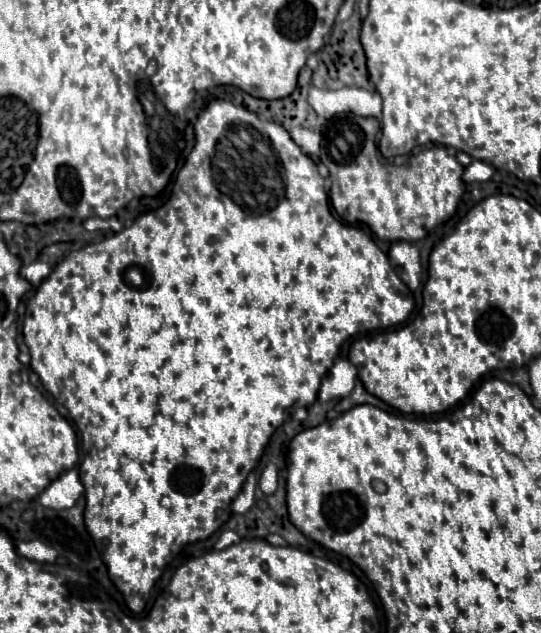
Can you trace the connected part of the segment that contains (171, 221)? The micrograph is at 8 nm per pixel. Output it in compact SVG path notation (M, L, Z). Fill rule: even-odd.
M216 99L212 101L198 117L196 125L196 145L192 149L192 153L188 155L186 159L186 165L180 169L176 181L174 181L174 187L172 187L172 195L170 199L158 209L158 211L152 211L152 213L146 213L142 217L138 217L134 221L132 227L120 231L120 233L114 233L112 237L104 239L102 243L96 243L96 245L86 245L82 247L80 251L72 253L70 257L66 257L60 265L56 265L56 269L52 271L52 275L48 279L44 279L44 283L36 289L34 297L30 297L28 301L28 307L26 307L26 319L24 319L24 327L22 327L22 333L24 333L24 343L28 345L30 349L30 365L32 369L38 373L38 377L45 390L51 394L58 403L62 403L68 411L70 411L70 417L74 419L80 435L82 435L82 451L80 451L80 465L78 465L78 471L80 471L80 481L84 485L84 495L86 495L86 511L84 511L84 521L86 521L86 527L88 527L88 533L92 535L94 543L96 543L96 549L100 551L104 563L108 565L108 575L112 579L112 583L124 593L124 597L128 599L128 607L134 611L134 613L140 613L144 607L146 607L146 601L148 601L148 595L154 587L154 583L160 579L164 567L174 559L174 555L178 555L186 545L190 543L196 543L196 541L204 541L208 539L214 531L220 529L222 523L226 523L232 515L230 511L230 505L232 501L236 499L238 491L242 491L242 485L248 477L248 473L256 467L258 459L262 457L272 433L290 417L292 409L294 407L310 407L314 401L316 401L316 395L318 395L318 389L320 389L320 383L324 379L324 375L332 369L338 353L340 353L340 347L344 345L344 341L348 341L350 337L362 333L362 331L372 331L372 329L386 329L386 327L396 327L396 325L402 325L406 323L406 319L410 317L412 309L414 309L414 295L412 291L400 281L400 277L396 275L396 271L392 269L386 253L360 229L360 227L346 227L344 223L340 223L332 213L330 213L330 202L328 193L325 190L325 178L320 177L318 173L318 167L316 163L300 153L298 145L292 141L290 133L286 129L282 129L280 125L270 125L270 121L260 121L254 113L250 113L248 109L244 107L236 107L234 103L230 101L224 101L224 99ZM212 237L216 237L216 243L208 243Z

